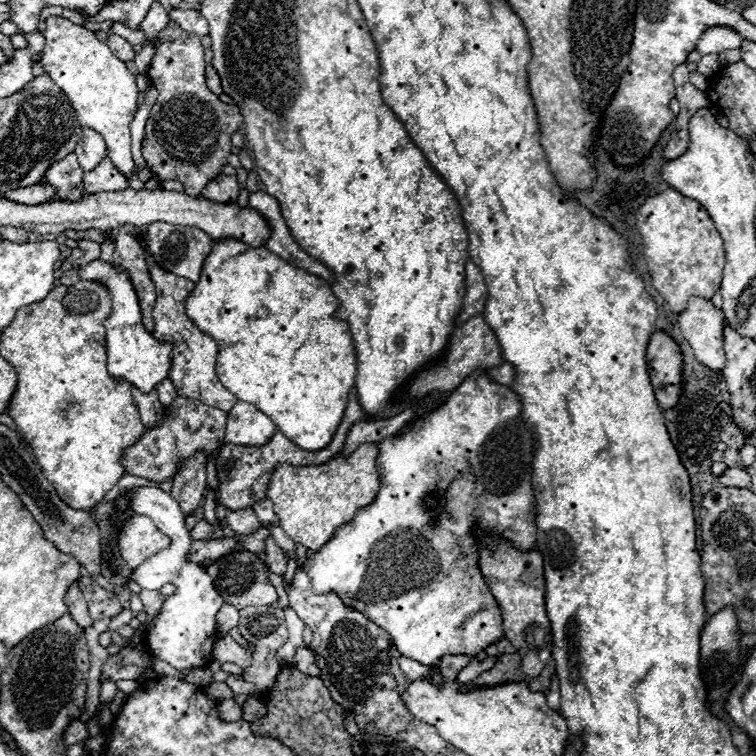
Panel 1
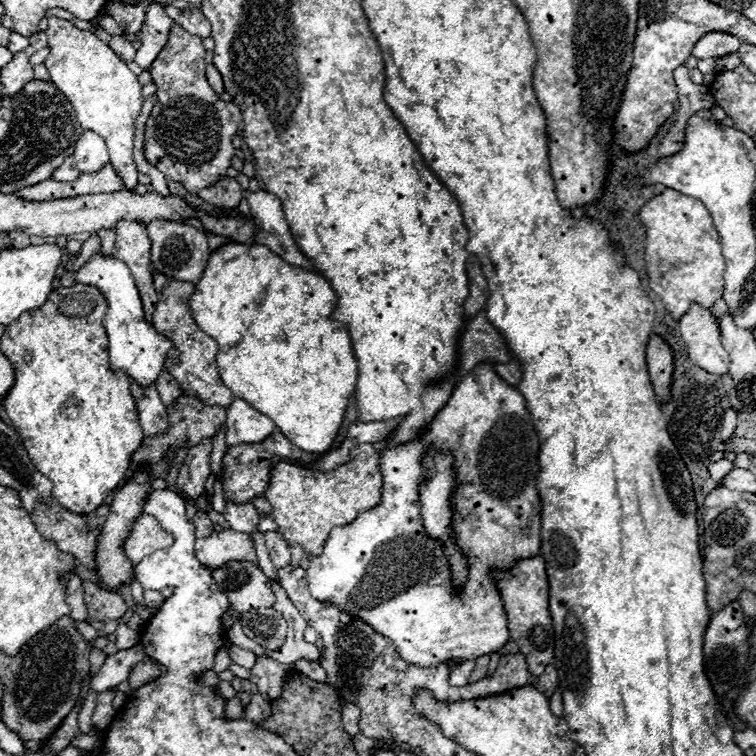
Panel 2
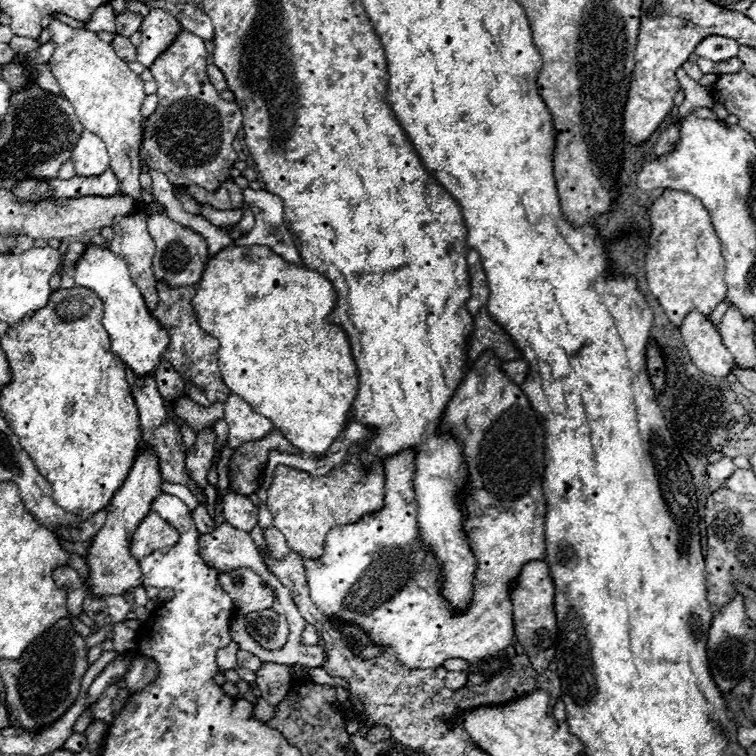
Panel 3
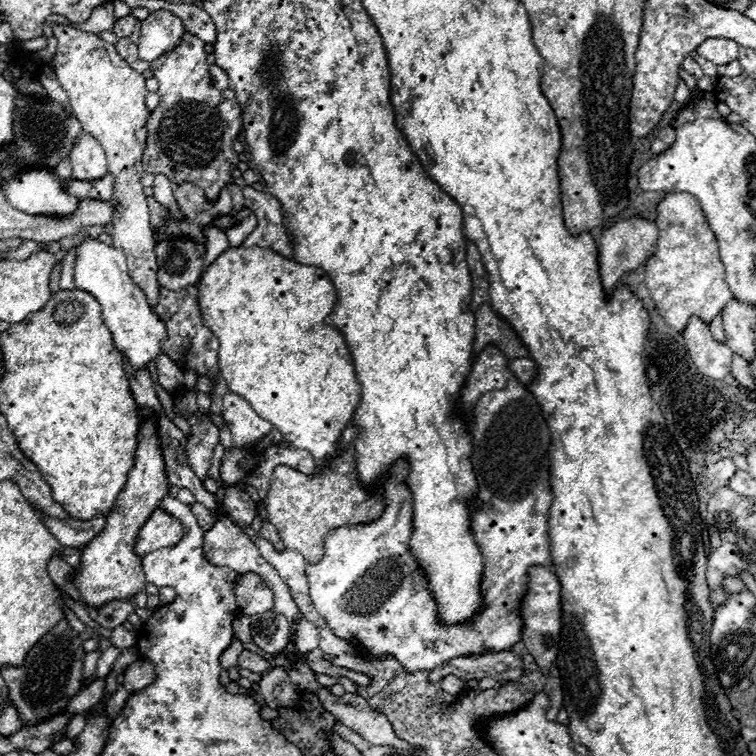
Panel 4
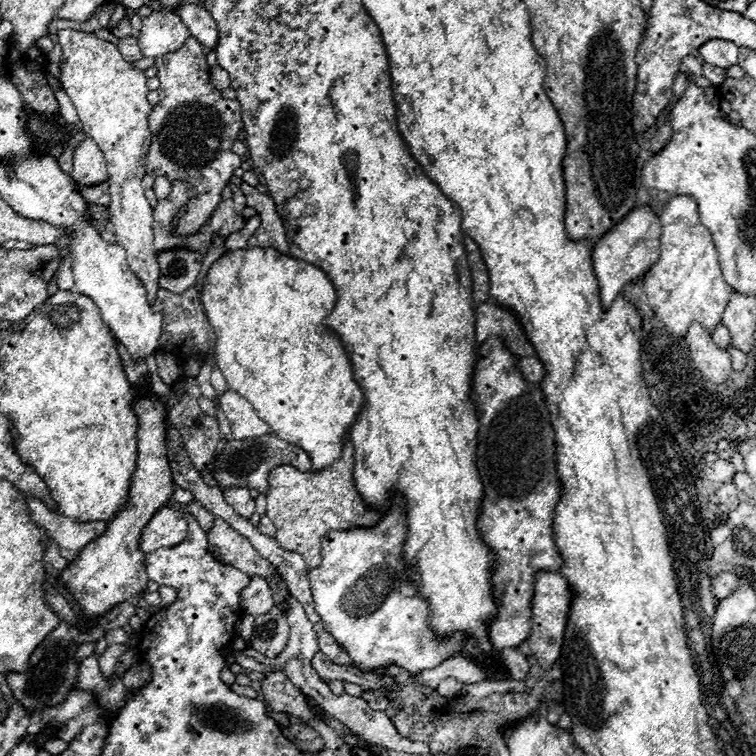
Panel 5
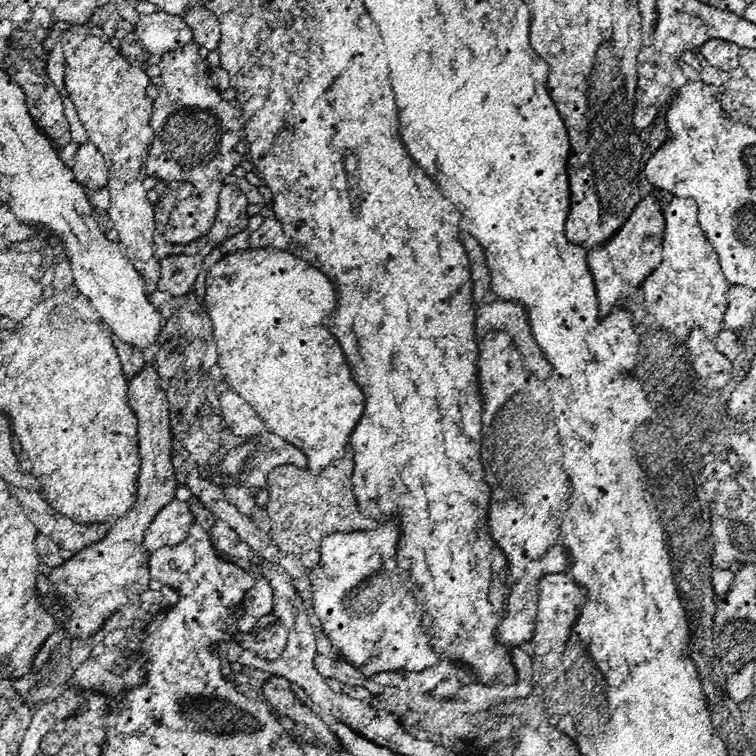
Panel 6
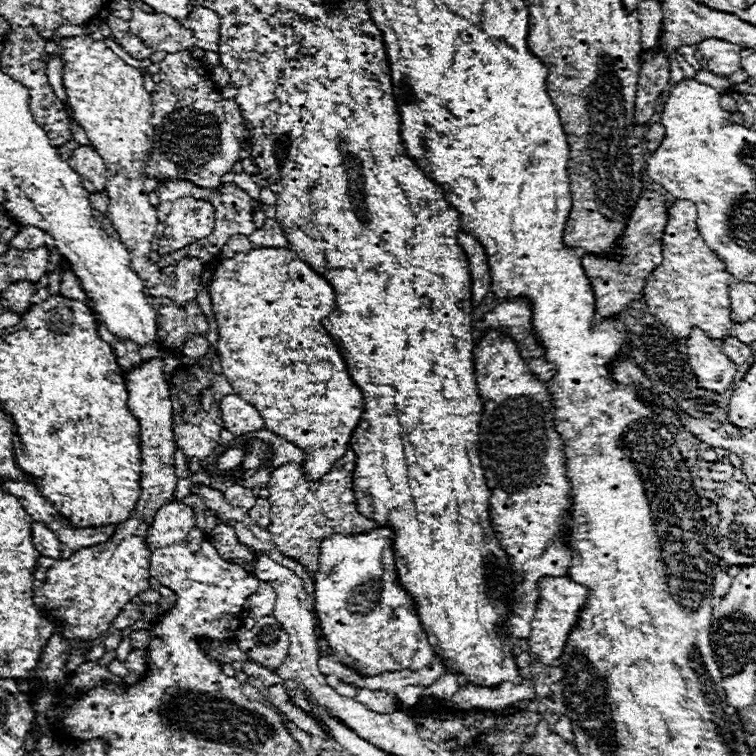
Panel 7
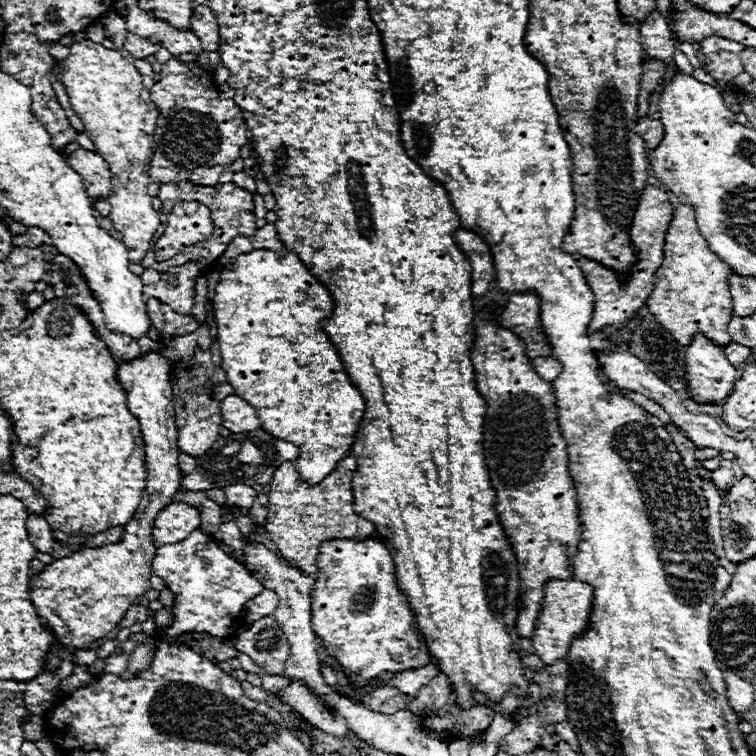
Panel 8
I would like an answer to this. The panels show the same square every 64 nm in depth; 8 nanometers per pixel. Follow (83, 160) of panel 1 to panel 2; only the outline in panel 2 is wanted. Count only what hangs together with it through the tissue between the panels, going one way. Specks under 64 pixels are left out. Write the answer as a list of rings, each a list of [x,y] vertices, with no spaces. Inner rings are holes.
[[[86,130],[78,138],[72,156],[76,160],[76,168],[80,172],[88,172],[88,174],[102,170],[104,164],[110,162],[104,140],[96,132],[92,132],[92,130]]]

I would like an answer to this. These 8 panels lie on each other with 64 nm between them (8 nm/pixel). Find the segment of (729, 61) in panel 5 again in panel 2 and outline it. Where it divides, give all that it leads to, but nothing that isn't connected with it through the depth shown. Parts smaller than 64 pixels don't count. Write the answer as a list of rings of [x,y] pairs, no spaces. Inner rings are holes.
[[[706,34],[704,38],[700,38],[700,42],[696,42],[692,54],[696,58],[722,58],[726,54],[738,52],[740,44],[742,42],[738,38],[732,38],[730,34]]]

